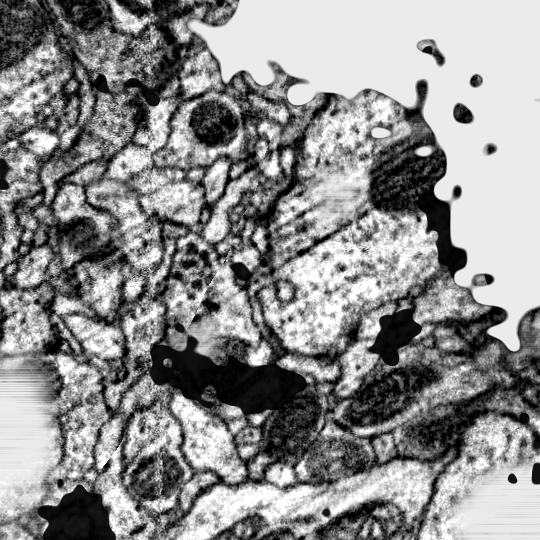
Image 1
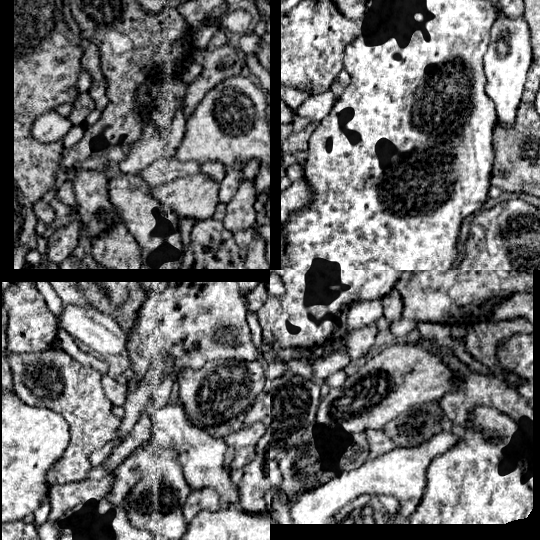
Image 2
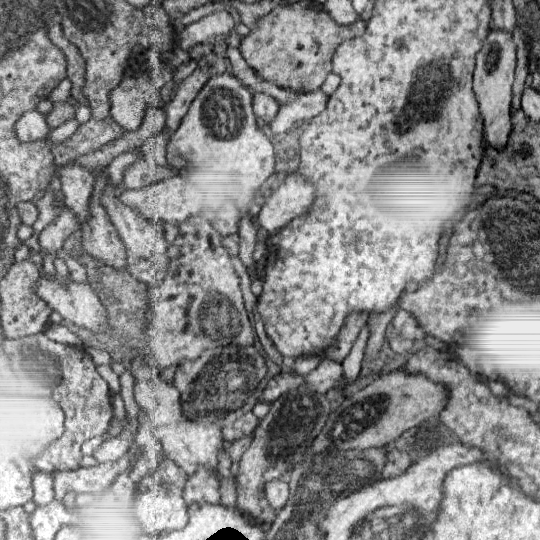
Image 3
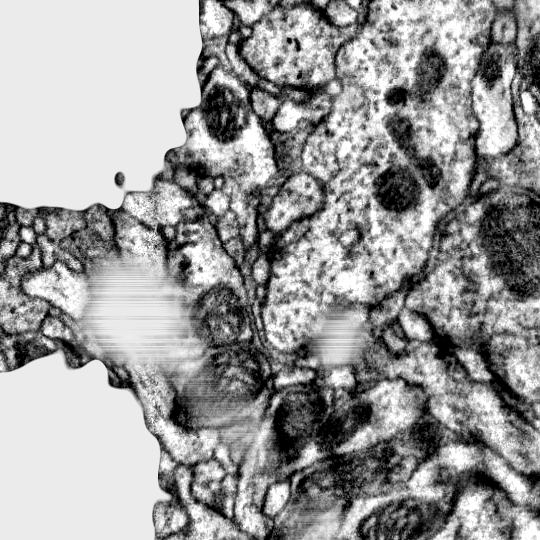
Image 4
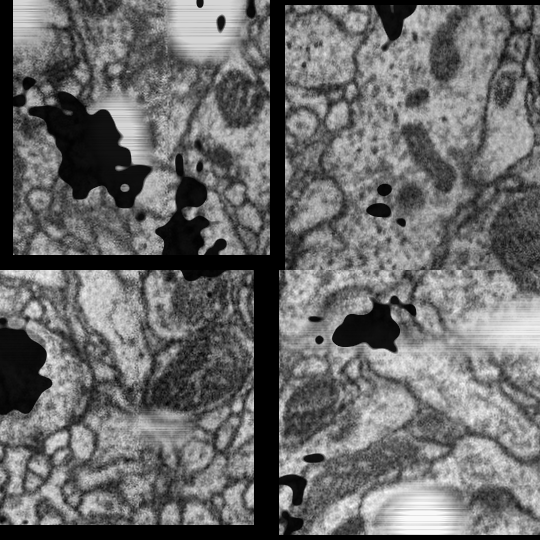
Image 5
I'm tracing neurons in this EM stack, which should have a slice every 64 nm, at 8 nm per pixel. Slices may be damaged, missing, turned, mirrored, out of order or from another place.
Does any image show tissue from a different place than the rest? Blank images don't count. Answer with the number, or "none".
none

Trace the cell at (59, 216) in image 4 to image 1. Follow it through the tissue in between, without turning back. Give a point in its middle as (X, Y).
(32, 270)

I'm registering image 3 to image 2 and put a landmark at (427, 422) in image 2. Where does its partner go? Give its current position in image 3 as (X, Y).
(435, 438)

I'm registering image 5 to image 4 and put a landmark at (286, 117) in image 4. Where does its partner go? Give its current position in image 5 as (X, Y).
(300, 121)

